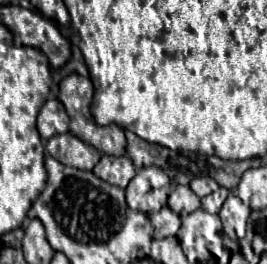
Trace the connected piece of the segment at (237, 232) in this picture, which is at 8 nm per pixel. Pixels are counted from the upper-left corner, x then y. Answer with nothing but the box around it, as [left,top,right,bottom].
[218,195,250,239]

